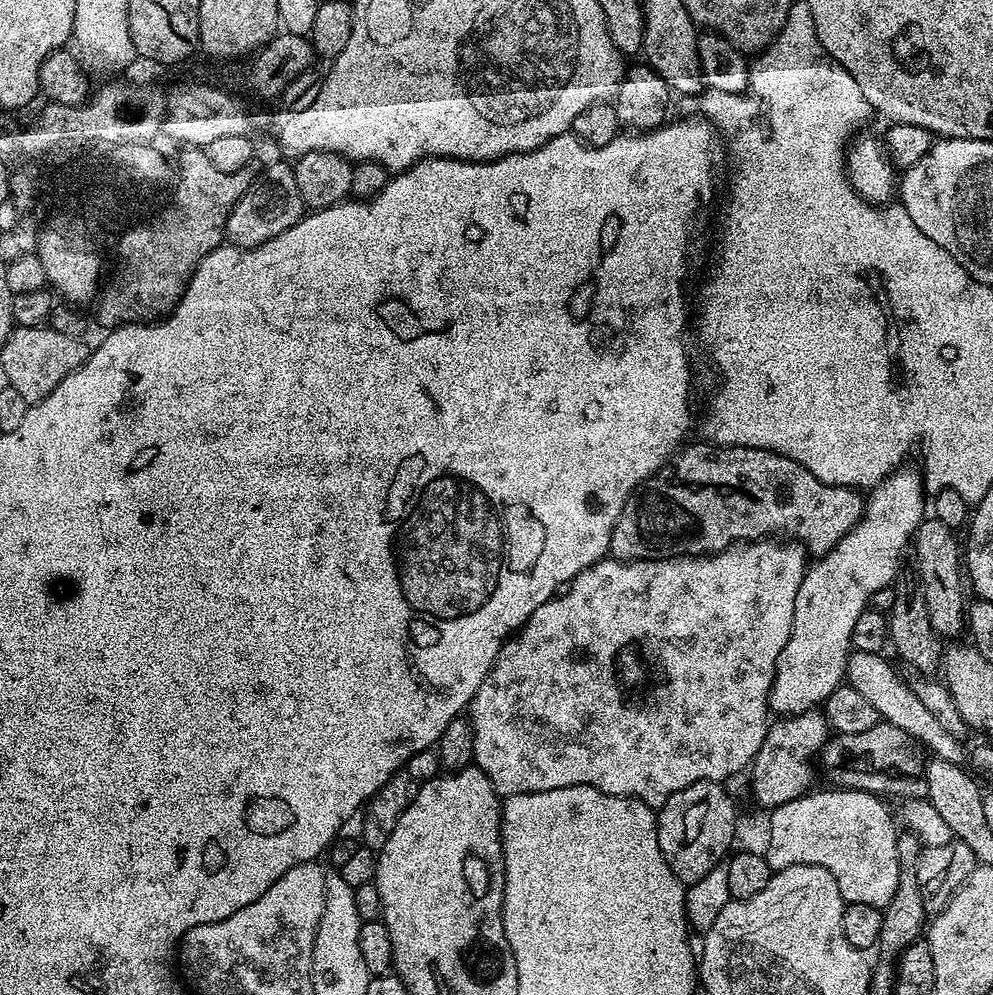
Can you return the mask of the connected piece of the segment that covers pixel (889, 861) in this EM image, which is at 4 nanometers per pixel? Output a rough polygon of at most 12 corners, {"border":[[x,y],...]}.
{"border":[[809,791],[770,812],[768,865],[834,874],[845,905],[898,890],[879,795]]}

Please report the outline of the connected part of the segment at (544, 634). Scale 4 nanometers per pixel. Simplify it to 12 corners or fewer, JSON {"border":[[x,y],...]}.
{"border":[[605,558],[470,705],[496,795],[658,810],[768,733],[806,571]]}

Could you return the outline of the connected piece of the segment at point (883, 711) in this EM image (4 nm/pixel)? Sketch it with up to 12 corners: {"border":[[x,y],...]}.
{"border":[[853,651],[847,683],[937,759],[961,765],[963,741],[918,702],[878,652]]}

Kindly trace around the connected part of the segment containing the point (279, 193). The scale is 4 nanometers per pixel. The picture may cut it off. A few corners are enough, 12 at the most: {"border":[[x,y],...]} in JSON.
{"border":[[291,163],[272,164],[234,206],[223,235],[257,248],[306,215]]}

